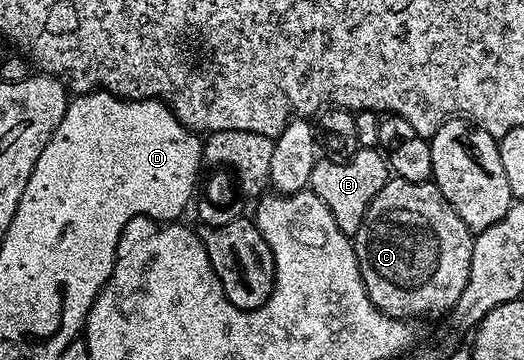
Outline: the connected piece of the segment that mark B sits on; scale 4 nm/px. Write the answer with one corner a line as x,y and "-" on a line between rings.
358,148
357,153
346,161
318,159
315,167
311,167
308,188
316,197
323,199
327,211
331,211
331,215
335,217
339,231
350,235
355,235
359,231
371,199
375,199
375,195
379,195
379,191
391,179
386,158
376,148
373,149

